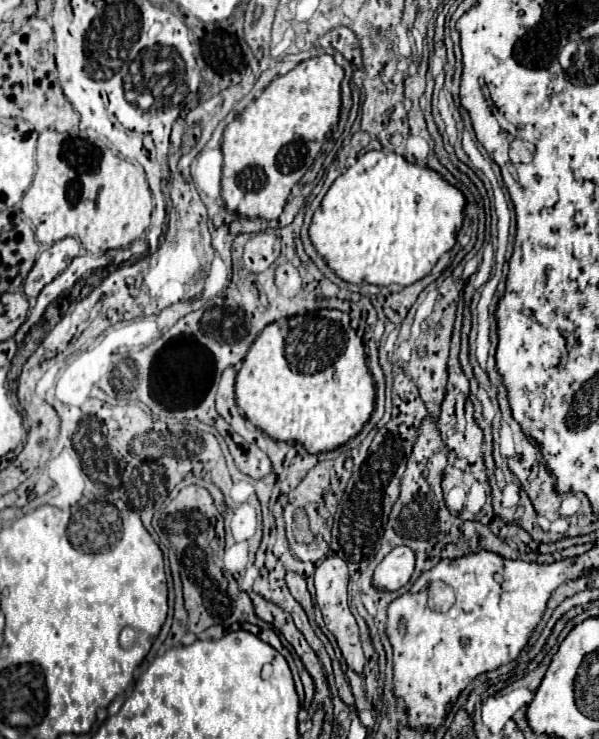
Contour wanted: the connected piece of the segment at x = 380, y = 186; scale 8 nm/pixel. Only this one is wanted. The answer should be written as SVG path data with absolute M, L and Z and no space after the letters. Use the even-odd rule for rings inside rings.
M365 152L357 158L357 162L347 168L335 182L333 186L329 188L329 192L325 194L321 206L315 210L315 216L313 216L313 222L311 222L311 228L309 228L309 236L311 236L311 242L313 246L317 248L317 252L325 258L327 266L345 282L351 282L351 284L361 284L361 282L367 282L367 284L377 284L377 286L389 286L389 284L399 284L399 286L409 286L417 280L421 280L423 276L427 276L431 272L431 268L437 264L437 260L449 252L453 246L455 246L455 238L457 238L457 230L461 228L463 224L463 216L465 216L465 196L455 188L451 186L443 176L439 176L435 170L427 168L427 166L421 166L421 164L411 164L407 162L403 156L395 154L395 152Z

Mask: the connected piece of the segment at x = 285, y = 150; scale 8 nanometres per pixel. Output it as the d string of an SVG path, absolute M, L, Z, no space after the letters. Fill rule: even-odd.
M321 54L303 60L285 76L275 78L263 90L263 94L225 128L221 144L225 156L221 196L225 200L227 210L237 212L241 216L263 218L263 220L277 220L281 216L283 206L291 194L291 188L301 180L301 176L307 172L307 168L319 154L321 144L337 128L341 110L341 80L343 80L343 68L335 64L333 56Z

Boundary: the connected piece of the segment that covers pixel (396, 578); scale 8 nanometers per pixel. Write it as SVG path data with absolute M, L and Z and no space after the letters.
M397 546L375 568L373 584L381 590L399 590L411 580L413 570L415 570L415 552L409 546Z

